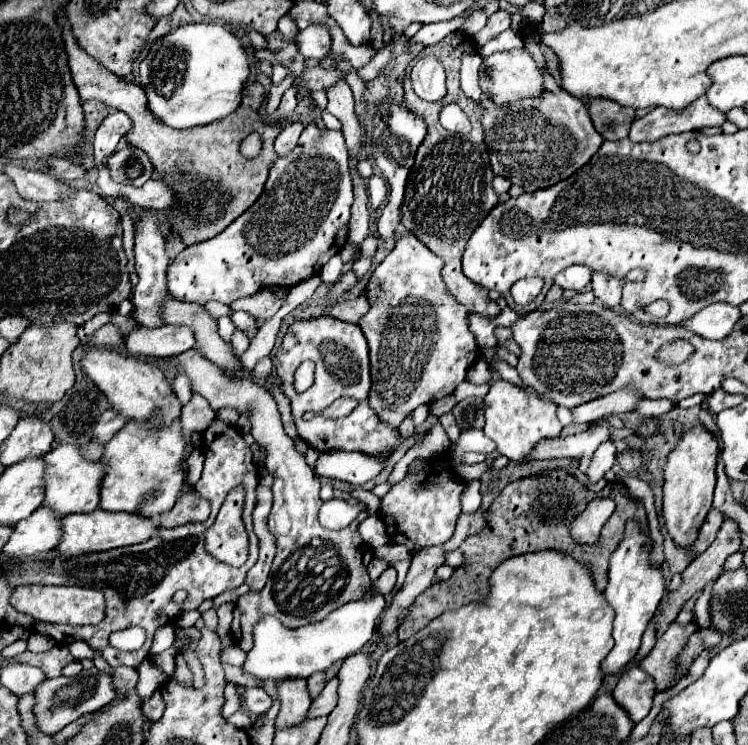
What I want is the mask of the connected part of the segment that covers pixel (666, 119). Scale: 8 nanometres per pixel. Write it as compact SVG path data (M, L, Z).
M700 96L688 108L672 110L656 106L646 116L632 122L630 140L632 142L654 142L670 134L682 134L688 130L700 130L702 126L722 126L726 114L710 106L706 96Z

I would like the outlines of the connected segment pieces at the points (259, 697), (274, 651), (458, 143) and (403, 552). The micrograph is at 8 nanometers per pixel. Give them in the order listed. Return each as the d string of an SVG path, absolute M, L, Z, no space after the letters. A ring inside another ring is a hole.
M260 686L240 688L240 698L242 698L242 706L252 714L264 714L272 706L270 696Z
M377 594L372 600L348 602L346 606L340 606L338 610L328 614L322 622L314 622L302 628L286 628L276 616L264 614L260 622L254 626L254 645L242 664L242 670L248 676L272 682L282 682L290 678L308 678L318 670L328 670L334 662L356 654L370 642L384 608L386 608L384 596Z
M406 72L404 90L406 90L404 102L406 102L408 110L426 122L428 134L416 152L416 162L412 166L412 174L408 176L404 202L400 206L402 224L422 244L426 244L436 256L440 256L444 260L442 278L444 278L448 292L460 304L464 304L468 312L480 312L484 316L494 316L500 312L500 308L496 306L494 300L488 298L488 290L484 290L478 284L472 284L470 278L464 276L462 264L460 264L464 246L466 246L472 230L476 230L476 226L486 218L488 210L492 210L492 206L496 206L496 202L498 202L494 188L492 188L494 172L490 168L488 148L484 144L484 128L480 122L482 106L476 100L462 98L464 96L462 92L460 92L460 98L446 96L440 102L426 102L414 94L412 84L410 84L410 72ZM450 102L456 102L470 112L472 130L468 136L452 136L448 130L444 130L440 126L438 114L440 114L442 106L446 106Z
M393 544L390 548L380 547L375 550L375 556L382 560L394 560L394 562L412 557L411 552L404 545L399 544Z

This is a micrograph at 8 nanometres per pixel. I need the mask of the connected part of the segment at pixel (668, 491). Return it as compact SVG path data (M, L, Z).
M692 428L686 432L678 446L668 454L668 462L664 468L664 506L662 514L666 520L668 534L676 542L676 546L692 548L698 538L698 530L706 520L706 514L712 508L712 494L716 484L716 458L720 446L718 440L706 428Z

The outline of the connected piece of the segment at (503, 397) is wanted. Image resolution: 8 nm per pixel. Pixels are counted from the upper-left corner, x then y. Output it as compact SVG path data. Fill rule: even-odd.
M506 380L490 382L490 390L484 396L484 434L496 442L496 450L508 456L512 462L522 462L532 446L548 436L560 436L562 424L556 418L556 404L540 398L532 388L522 388Z

